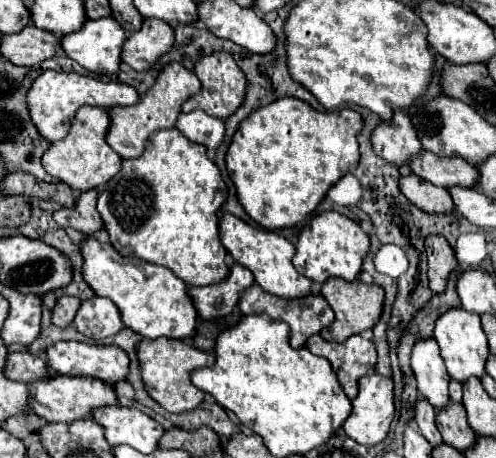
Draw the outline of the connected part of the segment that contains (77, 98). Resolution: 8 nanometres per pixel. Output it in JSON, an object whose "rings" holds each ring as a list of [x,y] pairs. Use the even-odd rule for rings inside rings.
{"rings":[[[43,71],[33,85],[27,91],[27,107],[29,115],[33,119],[33,125],[37,127],[37,133],[49,139],[49,143],[59,141],[67,135],[73,115],[79,107],[83,105],[93,105],[93,107],[115,107],[115,105],[133,105],[139,101],[139,93],[125,83],[115,83],[115,81],[99,81],[93,77],[85,77],[79,73],[59,73],[59,71]]]}

